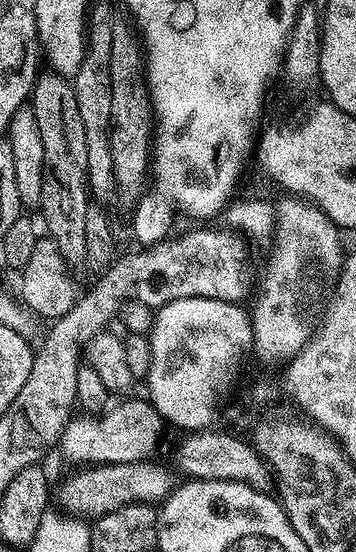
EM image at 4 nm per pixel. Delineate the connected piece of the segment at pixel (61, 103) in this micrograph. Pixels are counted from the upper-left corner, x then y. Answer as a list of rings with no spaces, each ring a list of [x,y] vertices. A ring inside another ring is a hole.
[[[49,69],[38,74],[33,84],[31,110],[35,125],[39,125],[39,137],[43,141],[43,155],[47,178],[41,194],[40,212],[45,213],[45,227],[55,240],[66,260],[84,260],[86,226],[91,218],[89,203],[89,178],[87,177],[87,132],[83,129],[83,117],[79,117],[79,101],[73,92],[73,84],[66,76]]]

